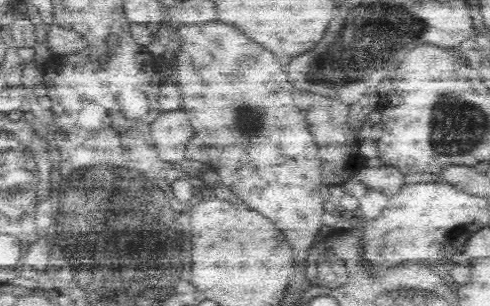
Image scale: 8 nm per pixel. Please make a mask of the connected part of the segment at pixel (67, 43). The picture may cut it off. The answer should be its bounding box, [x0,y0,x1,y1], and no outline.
[44,23,86,55]

